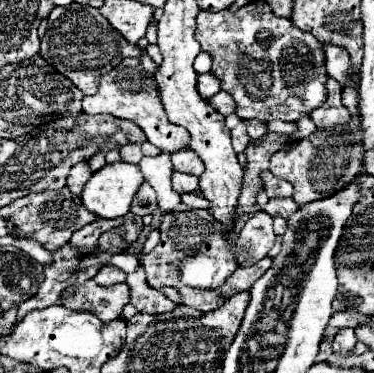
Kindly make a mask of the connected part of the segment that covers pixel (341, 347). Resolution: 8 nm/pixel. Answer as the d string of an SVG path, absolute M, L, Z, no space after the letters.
M341 328L333 338L333 350L339 354L347 354L349 350L353 350L355 344L357 344L357 340L355 340L353 328Z

